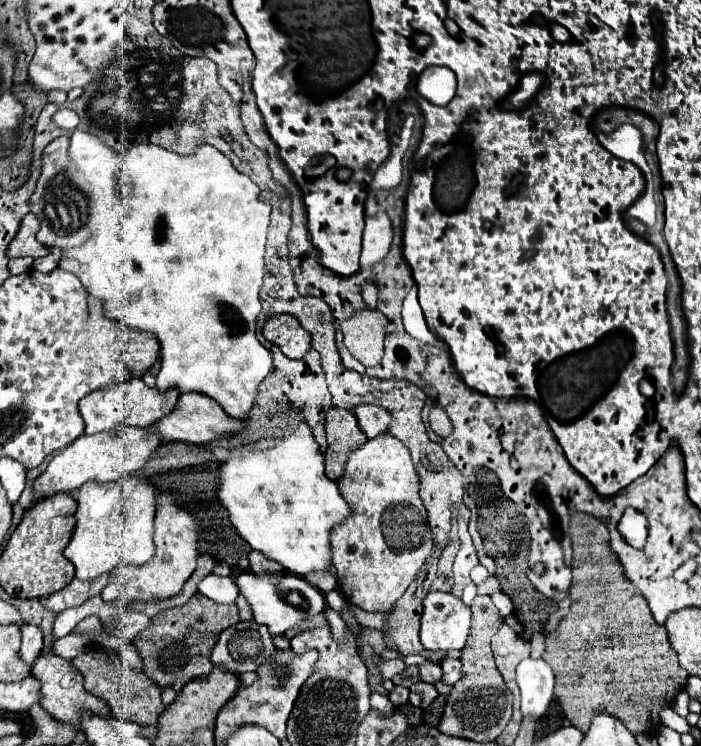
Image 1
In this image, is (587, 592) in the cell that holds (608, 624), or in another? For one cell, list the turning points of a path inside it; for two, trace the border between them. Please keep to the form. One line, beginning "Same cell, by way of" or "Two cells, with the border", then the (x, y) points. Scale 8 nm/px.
Same cell, by way of (596, 608)

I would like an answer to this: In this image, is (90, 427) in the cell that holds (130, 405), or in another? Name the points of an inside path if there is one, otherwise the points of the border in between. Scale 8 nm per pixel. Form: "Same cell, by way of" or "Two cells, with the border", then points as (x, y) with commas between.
Same cell, by way of (127, 409)

